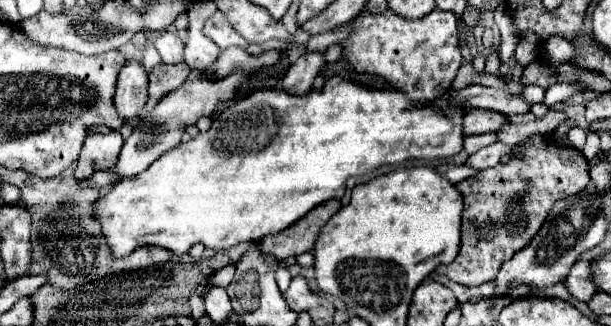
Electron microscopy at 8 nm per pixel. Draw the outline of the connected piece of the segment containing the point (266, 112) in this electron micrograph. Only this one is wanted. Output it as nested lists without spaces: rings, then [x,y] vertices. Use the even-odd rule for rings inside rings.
[[[339,76],[329,78],[321,90],[309,90],[307,96],[293,96],[285,90],[257,90],[251,96],[229,106],[225,112],[221,112],[213,120],[211,130],[199,132],[197,138],[179,144],[175,150],[165,152],[157,162],[153,162],[141,174],[137,174],[133,178],[125,178],[119,184],[115,184],[93,206],[93,210],[97,214],[97,220],[103,226],[103,234],[107,236],[111,252],[117,258],[127,256],[137,246],[145,246],[145,244],[161,246],[161,248],[167,248],[175,254],[185,254],[197,242],[205,244],[205,248],[213,248],[215,252],[229,250],[231,246],[235,246],[239,242],[257,242],[267,234],[277,234],[277,232],[285,230],[287,226],[291,226],[293,222],[303,218],[309,210],[313,210],[315,206],[319,206],[331,198],[341,198],[345,194],[345,188],[347,188],[345,182],[351,176],[361,176],[361,174],[367,174],[367,172],[371,172],[383,164],[395,164],[395,162],[403,162],[409,158],[451,158],[451,156],[459,154],[463,150],[463,138],[465,138],[463,136],[465,106],[453,104],[451,96],[453,96],[451,92],[445,92],[445,94],[437,96],[435,100],[431,100],[429,104],[419,104],[419,102],[409,102],[409,98],[405,98],[405,94],[401,94],[397,90],[371,90],[371,88],[365,88],[357,82],[353,82],[353,80],[345,80]]]

